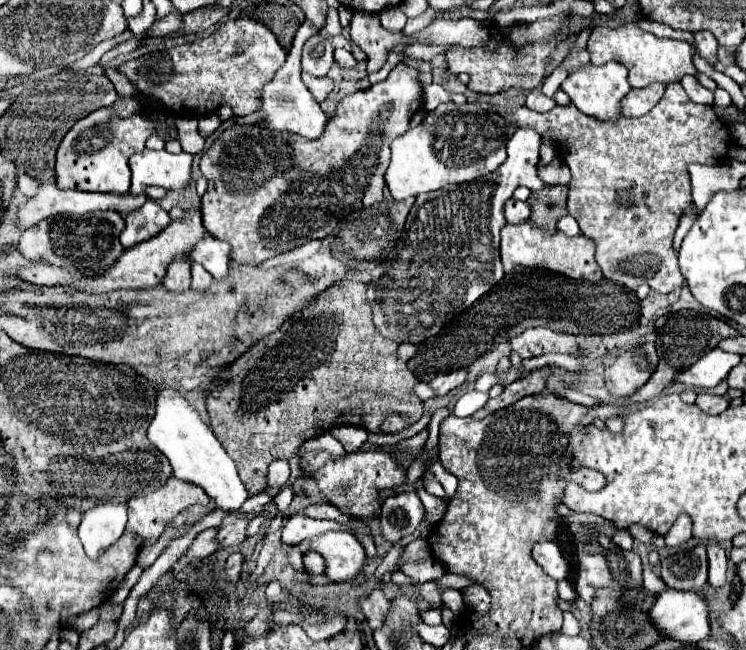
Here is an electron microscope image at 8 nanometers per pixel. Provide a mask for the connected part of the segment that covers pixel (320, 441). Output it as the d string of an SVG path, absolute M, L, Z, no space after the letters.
M330 432L322 434L322 436L316 436L316 438L308 440L308 442L304 442L304 444L302 444L302 452L298 454L298 458L302 458L302 454L308 452L308 450L328 450L328 452L332 452L332 454L336 454L336 456L342 456L342 454L344 454L342 444L340 444Z

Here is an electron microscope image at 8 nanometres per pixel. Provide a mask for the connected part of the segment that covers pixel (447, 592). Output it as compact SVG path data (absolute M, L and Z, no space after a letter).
M441 588L441 596L445 606L453 612L461 612L461 608L465 610L465 603L459 590Z

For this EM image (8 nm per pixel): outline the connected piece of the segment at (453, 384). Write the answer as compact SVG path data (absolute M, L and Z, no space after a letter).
M456 370L450 374L438 374L430 380L432 390L436 392L436 396L446 396L450 390L462 386L462 382L466 380L466 370Z

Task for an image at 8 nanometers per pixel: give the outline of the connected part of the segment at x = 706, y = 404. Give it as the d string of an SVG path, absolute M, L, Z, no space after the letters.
M700 392L698 398L696 398L696 406L700 410L704 410L706 414L720 414L720 412L724 412L728 408L728 400L724 396Z

